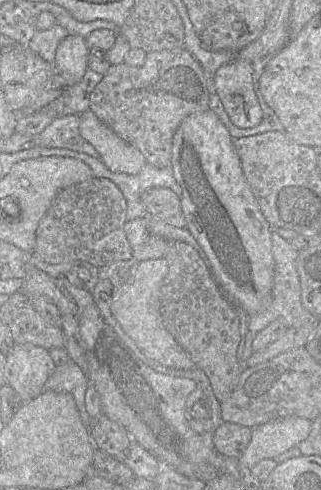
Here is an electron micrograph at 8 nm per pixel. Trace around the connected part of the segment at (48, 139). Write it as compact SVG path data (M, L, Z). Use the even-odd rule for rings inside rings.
M79 115L57 117L36 137L36 145L44 148L65 148L100 158L95 148L79 132Z

